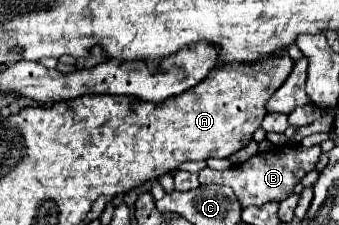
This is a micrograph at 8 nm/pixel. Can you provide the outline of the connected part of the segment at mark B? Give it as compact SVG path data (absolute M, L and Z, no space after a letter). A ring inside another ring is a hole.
M283 145L283 147L273 147L265 153L257 153L253 155L251 159L247 159L243 165L235 165L227 171L213 171L209 167L205 167L203 171L199 171L199 183L201 185L229 185L241 207L249 207L249 205L255 205L255 207L263 207L265 203L269 201L281 201L281 199L287 199L295 185L309 173L315 169L317 161L319 161L319 155L321 155L321 147L315 145L315 147L303 147L303 145Z

